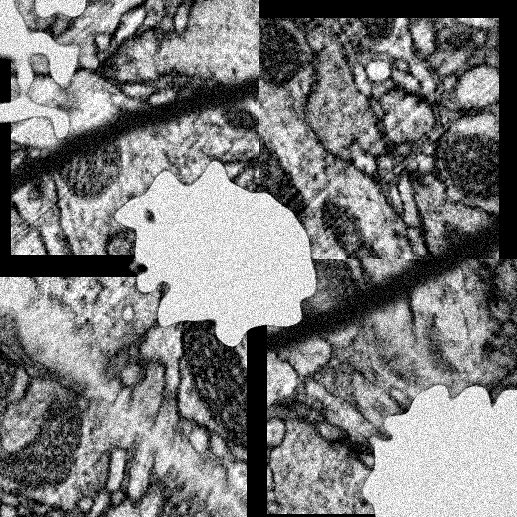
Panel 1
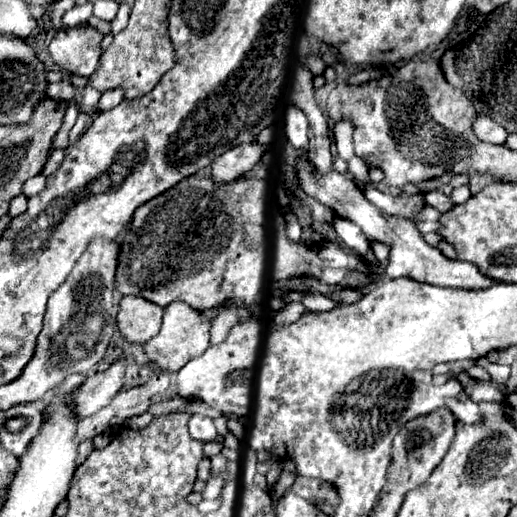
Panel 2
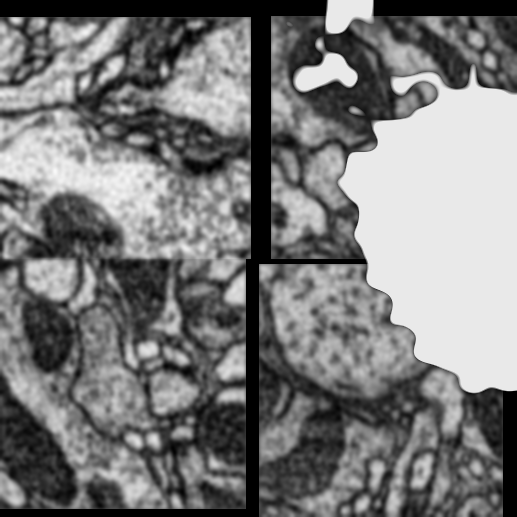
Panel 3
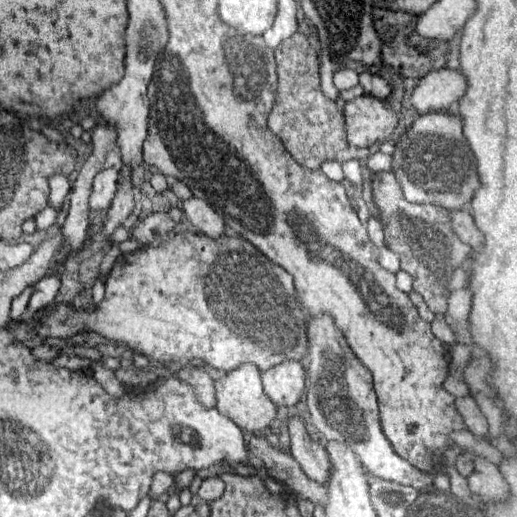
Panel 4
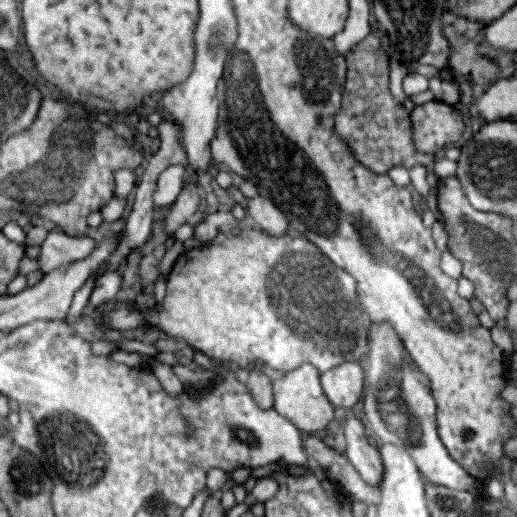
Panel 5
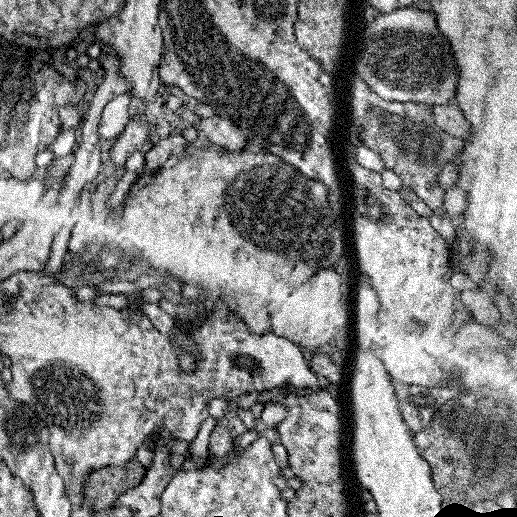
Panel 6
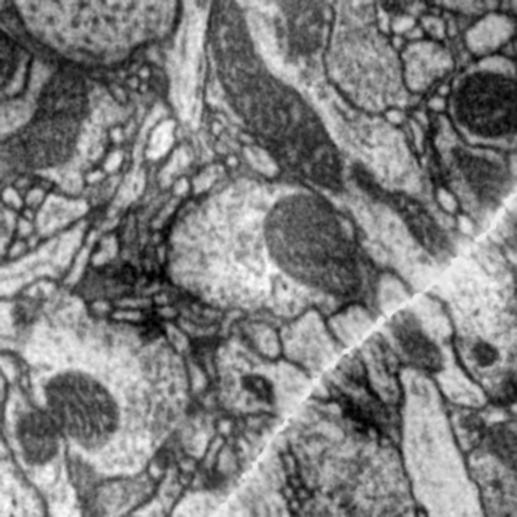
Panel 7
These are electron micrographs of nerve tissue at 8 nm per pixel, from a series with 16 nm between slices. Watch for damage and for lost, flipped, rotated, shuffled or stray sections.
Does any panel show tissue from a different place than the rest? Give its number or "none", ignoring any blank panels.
none

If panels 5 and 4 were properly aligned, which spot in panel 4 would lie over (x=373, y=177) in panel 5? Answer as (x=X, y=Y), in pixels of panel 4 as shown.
(x=307, y=174)

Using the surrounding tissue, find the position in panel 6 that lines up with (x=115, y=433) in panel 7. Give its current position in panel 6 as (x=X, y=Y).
(x=100, y=419)

